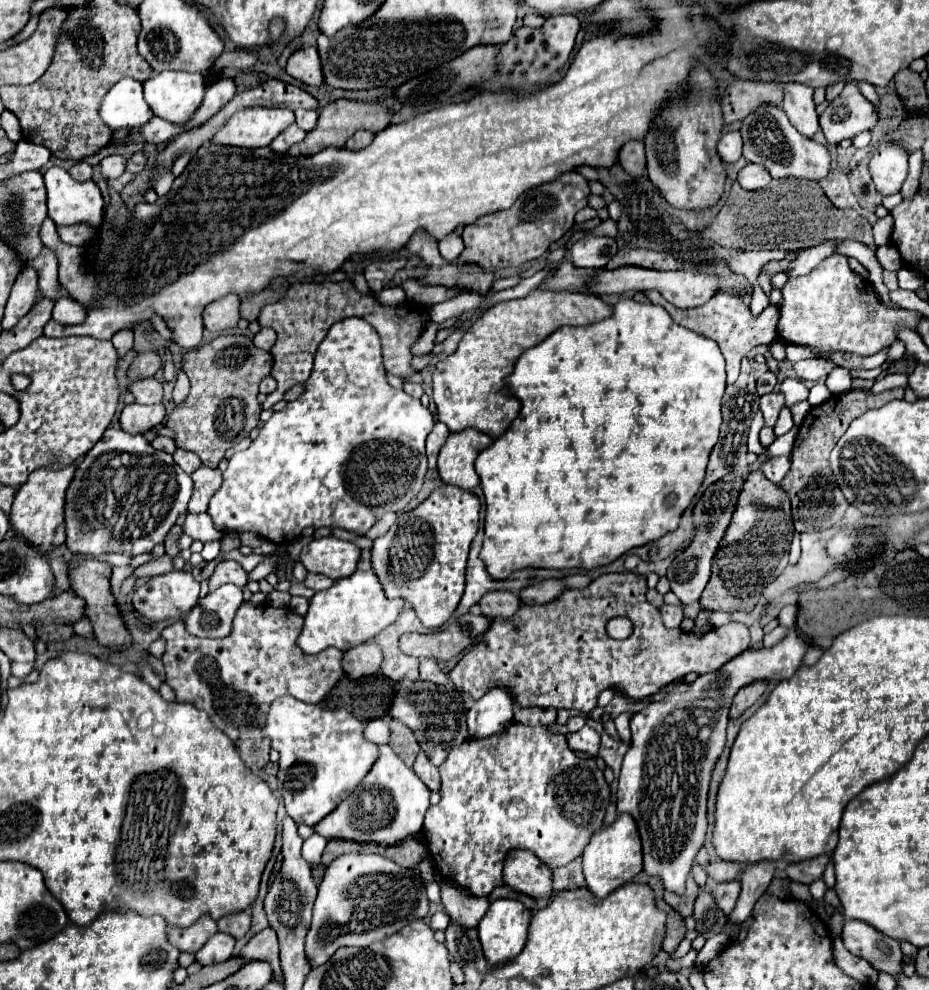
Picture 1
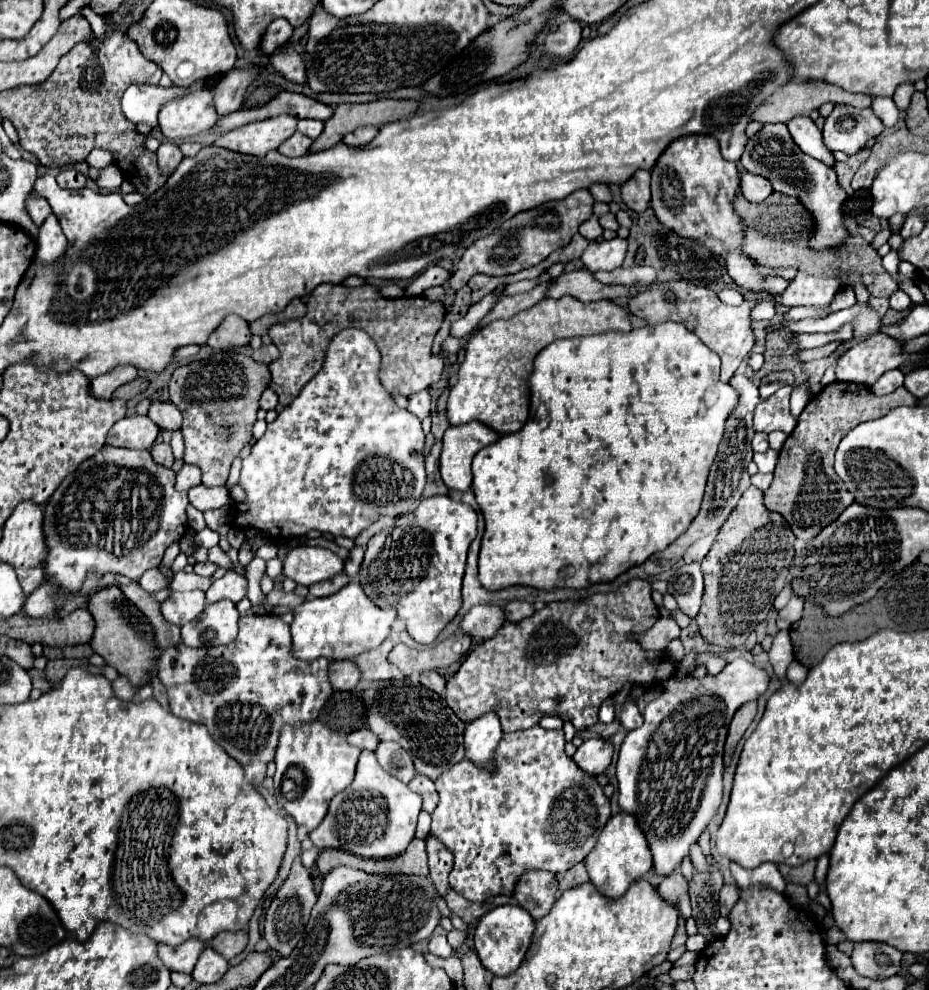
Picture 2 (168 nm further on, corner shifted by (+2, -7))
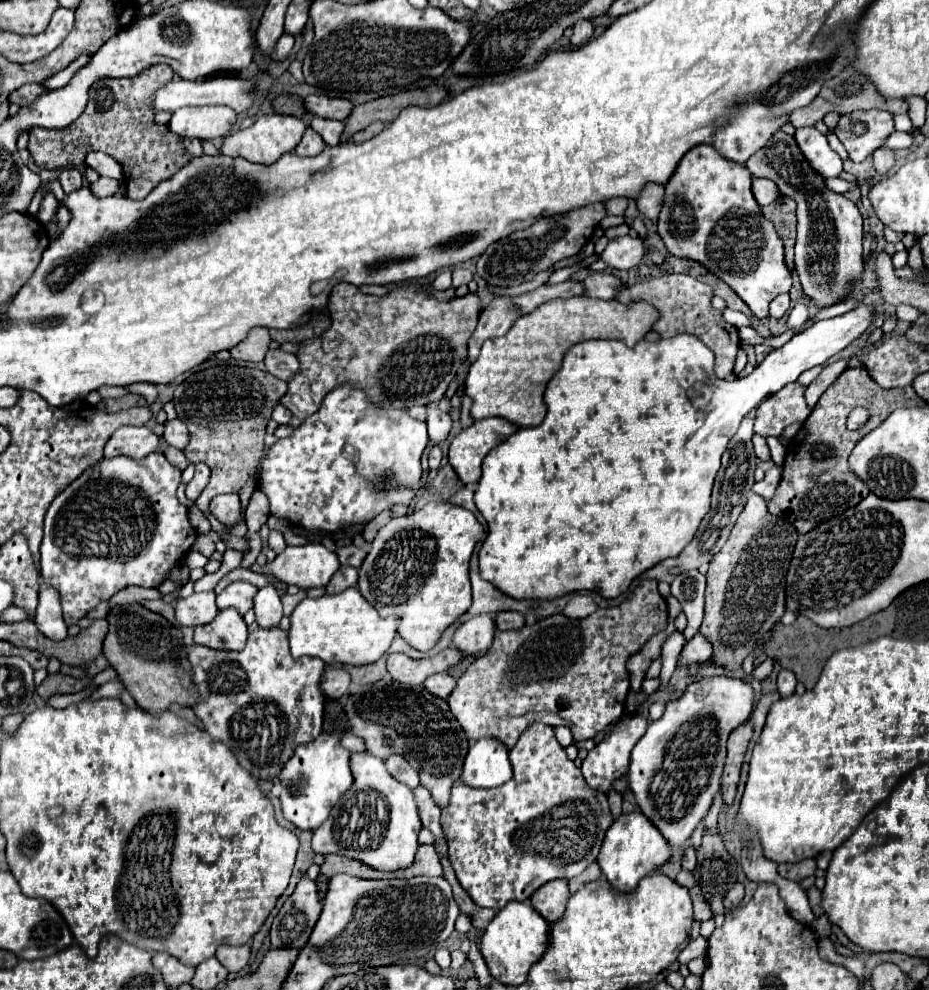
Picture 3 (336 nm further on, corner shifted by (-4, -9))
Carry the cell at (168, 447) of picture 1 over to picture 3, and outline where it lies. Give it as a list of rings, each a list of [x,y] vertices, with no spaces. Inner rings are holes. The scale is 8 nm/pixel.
[[[168,447],[166,451],[164,451],[164,455],[166,455],[166,459],[174,465],[174,467],[178,467],[180,471],[184,471],[188,465],[190,465],[190,461],[186,459],[186,455],[180,451],[180,449],[174,449],[174,447]]]

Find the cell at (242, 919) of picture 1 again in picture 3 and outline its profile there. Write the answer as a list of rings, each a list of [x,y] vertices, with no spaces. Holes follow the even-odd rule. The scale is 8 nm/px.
[[[222,945],[216,951],[216,959],[230,971],[230,973],[238,973],[248,965],[250,959],[250,945],[242,945],[242,947],[232,947],[232,945]]]

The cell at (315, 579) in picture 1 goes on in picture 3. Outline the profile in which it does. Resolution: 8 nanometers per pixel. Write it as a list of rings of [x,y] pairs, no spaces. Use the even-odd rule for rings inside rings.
[[[340,567],[336,571],[336,575],[330,579],[330,583],[326,587],[326,593],[328,595],[342,593],[344,589],[354,587],[356,585],[356,579],[358,579],[358,569],[356,567]]]

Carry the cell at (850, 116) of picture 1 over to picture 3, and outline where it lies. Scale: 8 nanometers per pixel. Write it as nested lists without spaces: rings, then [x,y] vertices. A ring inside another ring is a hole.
[[[880,109],[842,115],[834,129],[854,163],[870,157],[894,133],[894,115]]]

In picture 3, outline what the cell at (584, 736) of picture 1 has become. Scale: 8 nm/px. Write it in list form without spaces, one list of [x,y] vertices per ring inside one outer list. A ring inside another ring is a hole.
[[[638,713],[624,715],[610,727],[610,731],[604,735],[604,739],[582,761],[582,775],[592,789],[596,789],[600,793],[608,793],[612,789],[612,783],[628,773],[630,751],[640,741],[640,737],[646,733],[646,729],[648,729],[648,719]]]

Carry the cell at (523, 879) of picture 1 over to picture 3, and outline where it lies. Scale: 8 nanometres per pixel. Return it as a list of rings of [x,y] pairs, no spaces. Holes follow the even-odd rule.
[[[554,879],[554,881],[546,883],[544,887],[540,887],[532,895],[530,903],[548,923],[554,923],[562,917],[566,903],[568,903],[568,897],[570,897],[568,881],[566,879]]]

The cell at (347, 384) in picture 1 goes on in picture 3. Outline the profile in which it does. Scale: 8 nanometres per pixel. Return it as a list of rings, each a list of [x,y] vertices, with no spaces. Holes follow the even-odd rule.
[[[342,385],[330,391],[314,415],[292,437],[280,439],[262,459],[260,489],[270,499],[270,513],[304,529],[338,531],[372,521],[380,511],[396,503],[408,505],[420,489],[420,459],[426,449],[426,423],[416,421],[404,409],[382,409],[368,401],[364,391]]]

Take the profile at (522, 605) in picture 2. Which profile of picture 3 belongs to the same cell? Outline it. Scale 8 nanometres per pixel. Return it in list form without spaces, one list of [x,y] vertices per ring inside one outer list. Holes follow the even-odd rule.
[[[502,611],[502,613],[494,615],[494,623],[502,631],[520,629],[520,627],[524,627],[524,617],[520,613],[516,613],[516,611]]]

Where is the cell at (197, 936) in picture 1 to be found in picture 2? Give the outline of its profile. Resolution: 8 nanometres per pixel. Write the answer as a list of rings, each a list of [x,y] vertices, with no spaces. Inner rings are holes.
[[[196,937],[188,939],[186,943],[178,945],[178,947],[170,947],[170,945],[158,945],[158,955],[164,961],[164,965],[170,971],[182,971],[182,973],[192,973],[200,953],[206,949],[206,941],[200,941]]]

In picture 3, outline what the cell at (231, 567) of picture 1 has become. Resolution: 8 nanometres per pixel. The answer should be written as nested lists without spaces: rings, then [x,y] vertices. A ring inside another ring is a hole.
[[[236,581],[236,583],[230,583],[216,597],[216,605],[218,605],[218,609],[234,607],[240,615],[246,615],[246,611],[250,611],[254,607],[254,595],[256,593],[258,593],[258,587],[254,587],[252,583]]]

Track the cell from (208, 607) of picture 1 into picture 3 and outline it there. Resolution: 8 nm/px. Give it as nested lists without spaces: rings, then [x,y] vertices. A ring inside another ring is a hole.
[[[224,609],[212,623],[194,629],[194,643],[210,649],[240,651],[246,645],[248,629],[236,609]]]

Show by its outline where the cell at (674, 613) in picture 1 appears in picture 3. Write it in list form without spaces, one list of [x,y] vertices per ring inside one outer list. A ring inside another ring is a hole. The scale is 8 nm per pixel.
[[[670,619],[670,621],[668,621],[668,627],[666,627],[662,633],[654,635],[636,655],[632,655],[632,659],[628,659],[630,691],[632,691],[632,693],[640,693],[640,687],[642,687],[642,681],[644,681],[644,677],[646,677],[646,671],[648,671],[650,663],[660,657],[662,643],[664,643],[666,637],[668,637],[670,633],[674,633],[674,631],[676,631],[676,629],[674,629],[674,619]]]

